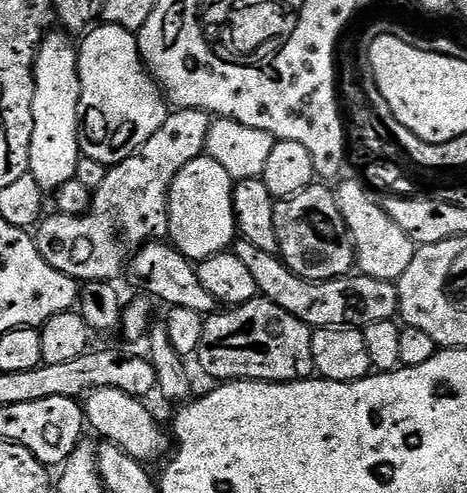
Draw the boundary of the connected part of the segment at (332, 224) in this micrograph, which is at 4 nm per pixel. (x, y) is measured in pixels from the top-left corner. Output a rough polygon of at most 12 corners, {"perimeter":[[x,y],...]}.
{"perimeter":[[313,184],[276,203],[278,256],[302,280],[356,266],[338,200]]}

